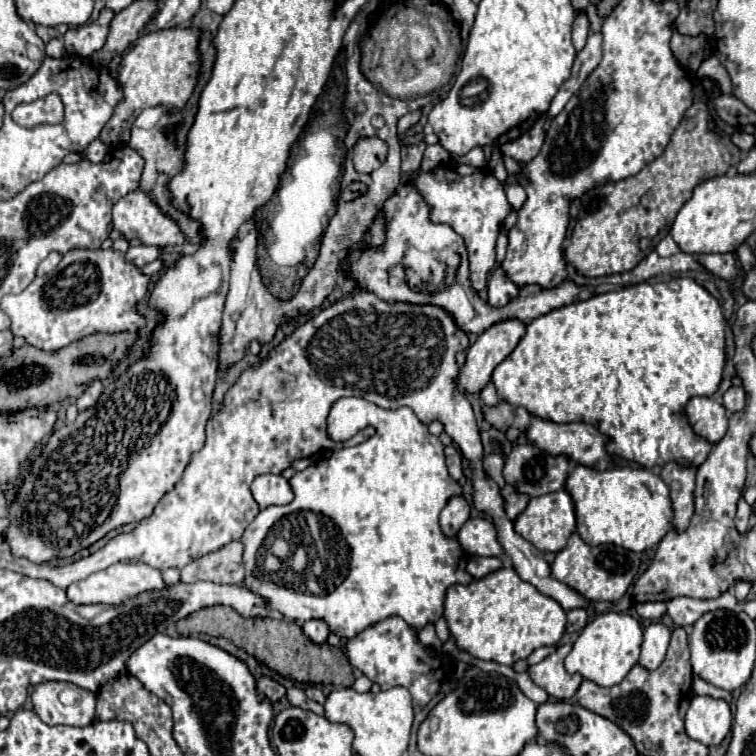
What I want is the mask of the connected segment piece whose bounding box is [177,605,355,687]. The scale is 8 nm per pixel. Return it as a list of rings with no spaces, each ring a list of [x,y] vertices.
[[[215,605],[215,607],[199,609],[191,613],[187,619],[179,621],[177,631],[179,635],[207,633],[215,637],[225,637],[233,641],[239,649],[253,655],[257,661],[265,663],[269,669],[297,683],[309,683],[309,685],[325,683],[325,685],[335,685],[335,687],[351,687],[355,681],[355,677],[351,675],[349,661],[341,649],[331,649],[327,645],[319,647],[311,643],[293,621],[283,621],[283,619],[273,619],[273,617],[265,617],[259,621],[243,619],[231,607]]]

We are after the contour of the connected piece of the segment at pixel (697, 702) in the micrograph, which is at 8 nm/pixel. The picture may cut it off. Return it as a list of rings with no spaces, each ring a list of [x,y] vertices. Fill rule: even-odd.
[[[693,697],[685,715],[685,729],[691,739],[713,747],[731,731],[731,721],[731,709],[725,699]]]

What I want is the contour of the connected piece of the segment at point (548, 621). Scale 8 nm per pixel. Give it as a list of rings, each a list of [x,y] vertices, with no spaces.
[[[505,567],[469,585],[451,585],[445,595],[443,617],[461,651],[471,653],[475,659],[509,667],[519,659],[527,659],[537,647],[557,645],[567,623],[567,615],[555,599],[525,583],[515,569]]]

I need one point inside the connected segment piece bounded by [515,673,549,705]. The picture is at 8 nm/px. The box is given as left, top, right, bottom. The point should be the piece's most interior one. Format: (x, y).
(535, 693)

